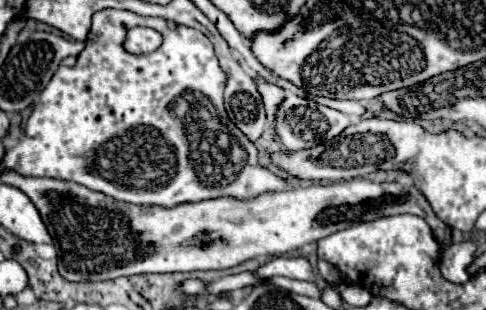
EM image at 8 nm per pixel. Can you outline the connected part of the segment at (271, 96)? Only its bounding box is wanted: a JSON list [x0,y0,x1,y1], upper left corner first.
[258,82,284,122]

